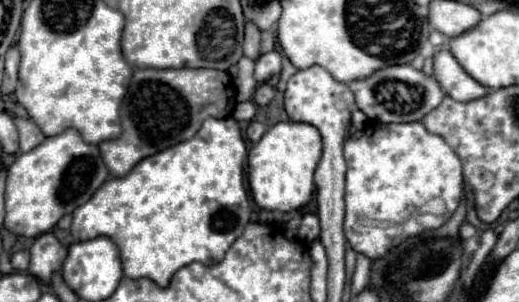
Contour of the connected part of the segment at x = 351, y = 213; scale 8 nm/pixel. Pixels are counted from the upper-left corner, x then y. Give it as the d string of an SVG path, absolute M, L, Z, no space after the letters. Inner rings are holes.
M422 122L372 124L360 138L348 138L344 142L344 158L348 166L344 234L350 246L368 258L380 258L402 240L422 230L438 228L460 204L462 162L452 148L440 136L430 134ZM386 224L398 224L398 234L392 236Z

